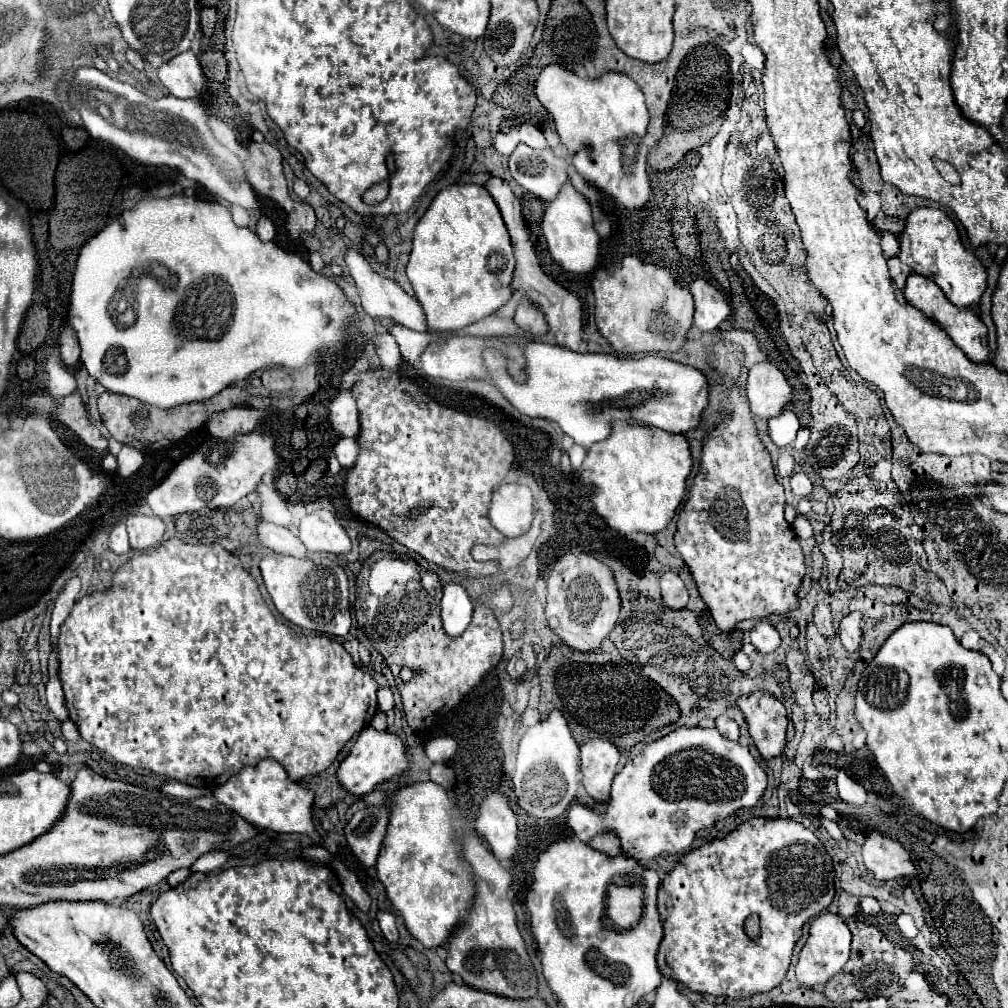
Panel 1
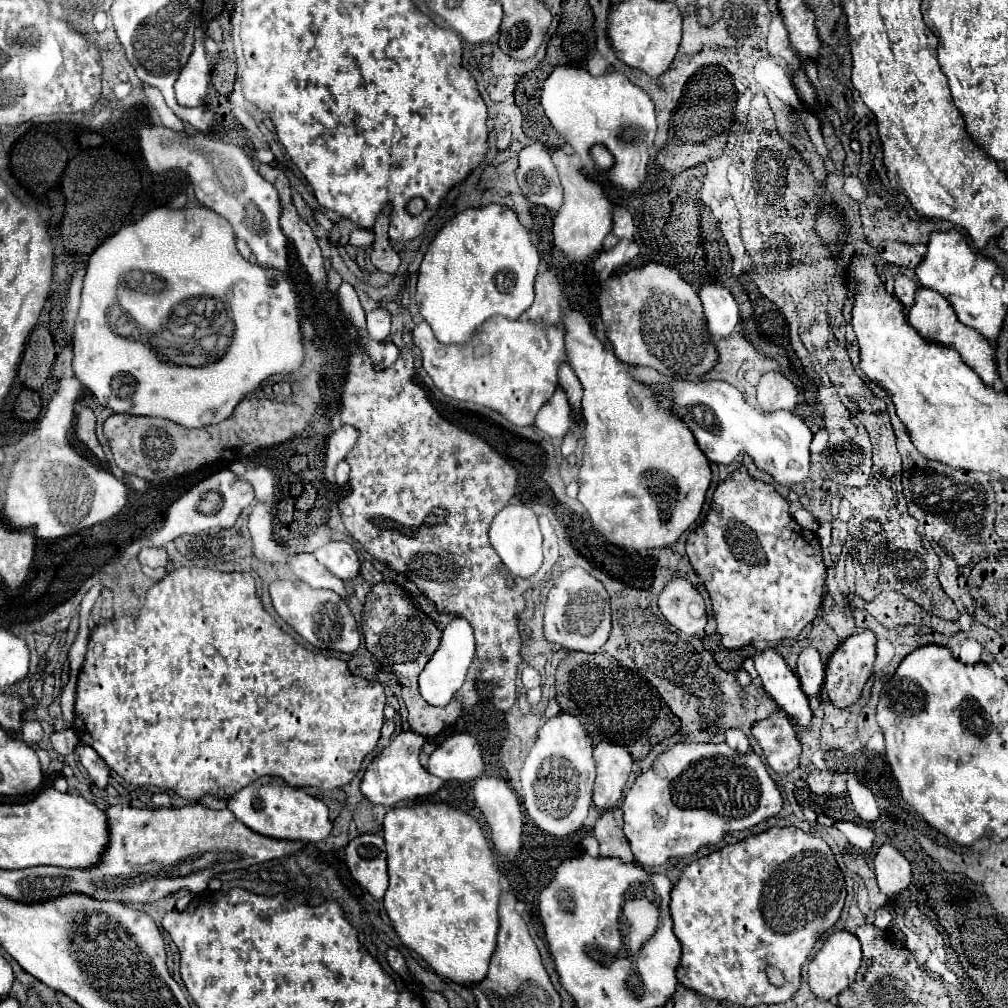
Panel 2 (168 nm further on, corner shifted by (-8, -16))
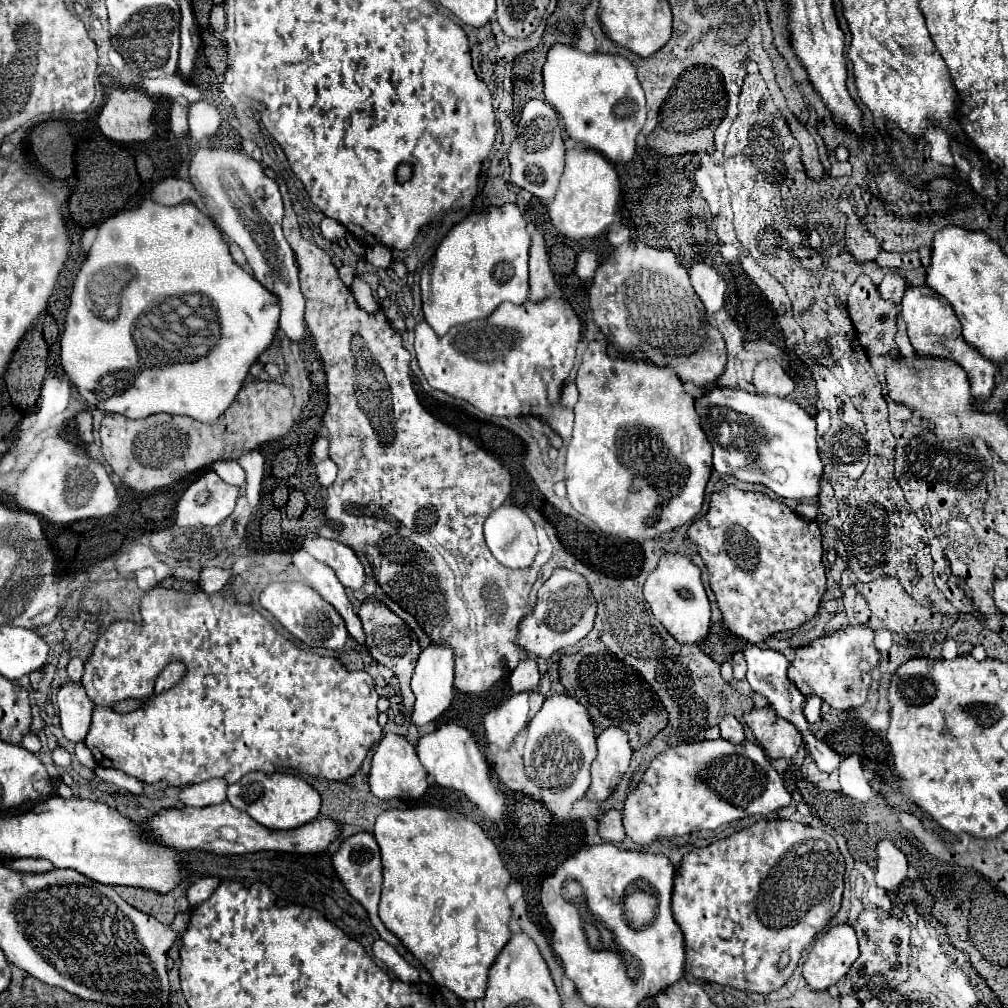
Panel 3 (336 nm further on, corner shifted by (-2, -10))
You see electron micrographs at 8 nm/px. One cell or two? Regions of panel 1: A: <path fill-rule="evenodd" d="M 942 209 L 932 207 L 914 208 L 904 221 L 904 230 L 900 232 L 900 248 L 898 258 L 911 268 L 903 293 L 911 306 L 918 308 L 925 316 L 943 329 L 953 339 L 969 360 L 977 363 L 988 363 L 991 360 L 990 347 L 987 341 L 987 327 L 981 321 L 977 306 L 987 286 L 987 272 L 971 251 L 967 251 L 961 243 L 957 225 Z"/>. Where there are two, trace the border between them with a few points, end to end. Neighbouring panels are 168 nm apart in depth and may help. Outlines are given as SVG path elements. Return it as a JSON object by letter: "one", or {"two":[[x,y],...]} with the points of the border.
{"A":{"two":[[912,273],[926,275],[957,306],[973,306],[976,308]]}}

